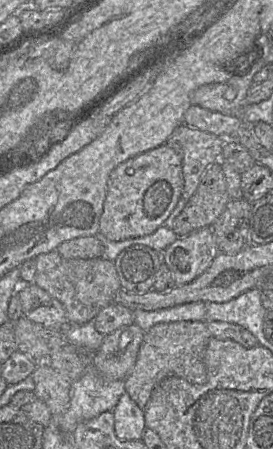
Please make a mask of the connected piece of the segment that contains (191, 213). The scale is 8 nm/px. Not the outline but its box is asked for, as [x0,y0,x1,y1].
[171,161,229,237]

